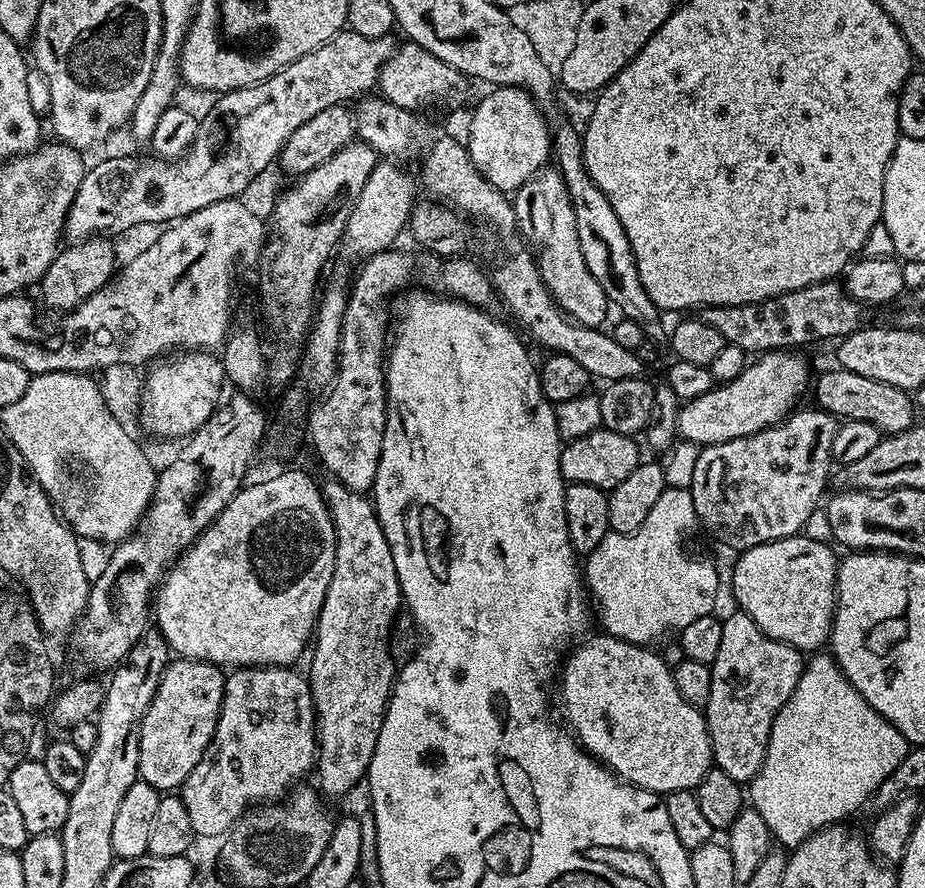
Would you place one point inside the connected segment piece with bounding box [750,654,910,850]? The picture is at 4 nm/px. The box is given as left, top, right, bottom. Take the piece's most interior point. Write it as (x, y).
(829, 750)

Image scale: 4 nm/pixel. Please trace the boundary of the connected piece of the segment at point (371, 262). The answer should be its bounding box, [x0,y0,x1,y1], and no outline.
[308,251,416,494]

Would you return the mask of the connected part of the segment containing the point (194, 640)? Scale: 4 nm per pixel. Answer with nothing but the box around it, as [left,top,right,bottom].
[154,472,336,670]

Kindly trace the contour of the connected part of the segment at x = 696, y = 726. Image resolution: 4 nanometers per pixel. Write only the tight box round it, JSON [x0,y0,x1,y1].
[558,634,714,794]

